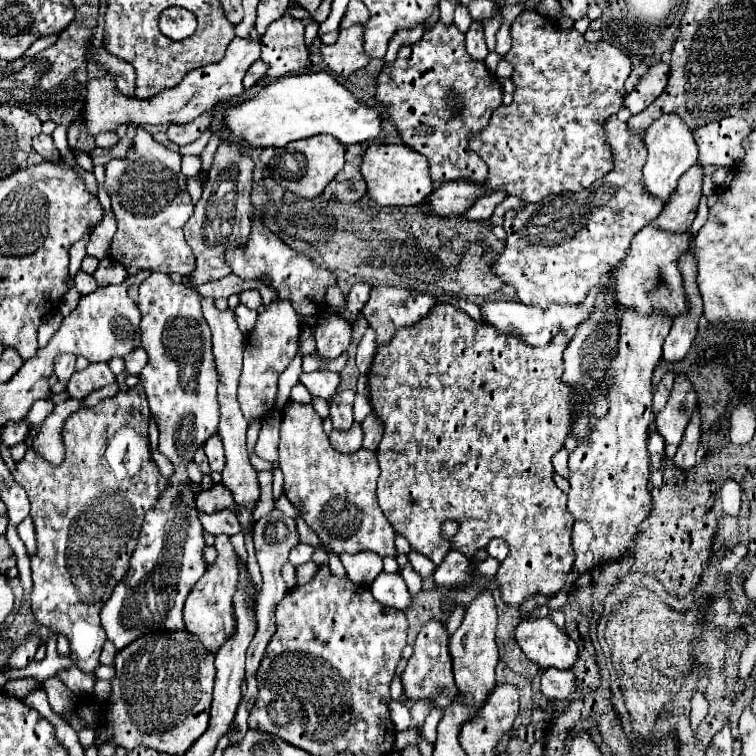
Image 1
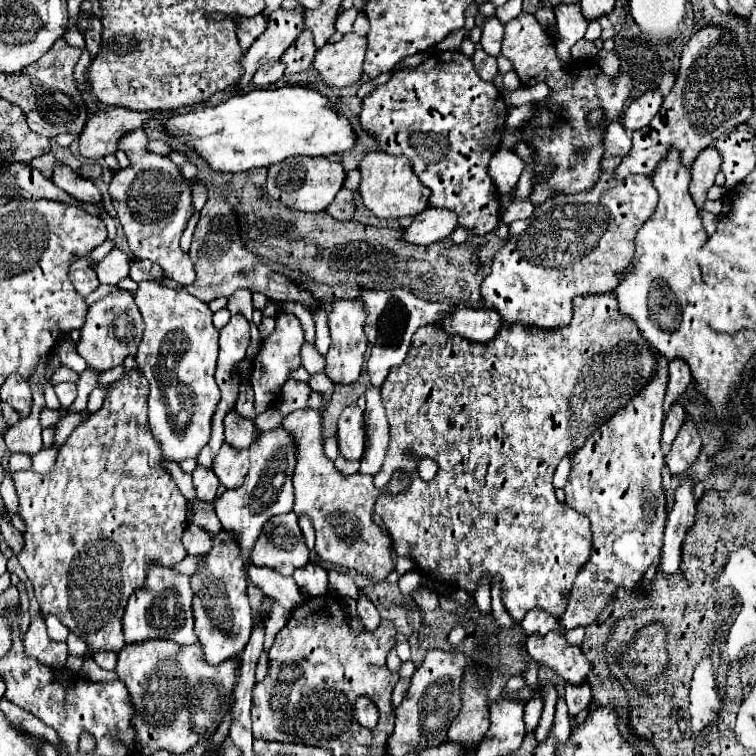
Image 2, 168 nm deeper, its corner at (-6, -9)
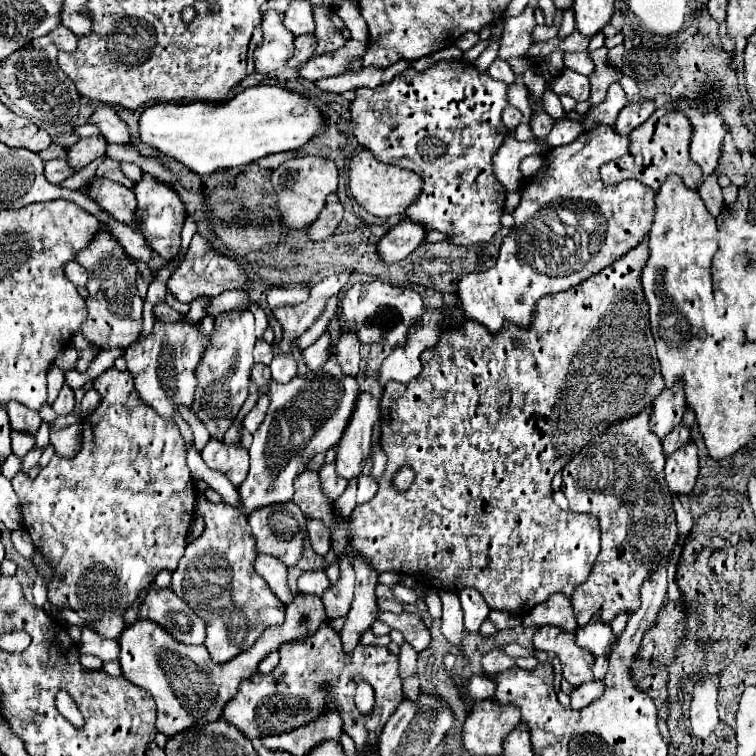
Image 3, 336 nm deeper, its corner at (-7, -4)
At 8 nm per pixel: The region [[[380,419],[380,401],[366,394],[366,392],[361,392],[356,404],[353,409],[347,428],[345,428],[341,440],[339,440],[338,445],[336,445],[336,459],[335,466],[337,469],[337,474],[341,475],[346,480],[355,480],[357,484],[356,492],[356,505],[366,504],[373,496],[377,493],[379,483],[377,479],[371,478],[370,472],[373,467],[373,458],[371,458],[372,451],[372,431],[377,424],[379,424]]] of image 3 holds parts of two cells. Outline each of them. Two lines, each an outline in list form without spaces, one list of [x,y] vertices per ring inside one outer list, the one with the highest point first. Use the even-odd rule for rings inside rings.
[[[361,392],[347,428],[336,445],[337,474],[350,481],[361,474],[372,451],[372,431],[380,419],[380,401]]]
[[[371,454],[365,462],[361,474],[355,480],[355,483],[357,484],[357,492],[355,494],[356,505],[366,504],[370,499],[373,499],[377,490],[379,490],[377,479],[371,478],[370,475],[371,468],[373,467],[373,458],[371,458]]]

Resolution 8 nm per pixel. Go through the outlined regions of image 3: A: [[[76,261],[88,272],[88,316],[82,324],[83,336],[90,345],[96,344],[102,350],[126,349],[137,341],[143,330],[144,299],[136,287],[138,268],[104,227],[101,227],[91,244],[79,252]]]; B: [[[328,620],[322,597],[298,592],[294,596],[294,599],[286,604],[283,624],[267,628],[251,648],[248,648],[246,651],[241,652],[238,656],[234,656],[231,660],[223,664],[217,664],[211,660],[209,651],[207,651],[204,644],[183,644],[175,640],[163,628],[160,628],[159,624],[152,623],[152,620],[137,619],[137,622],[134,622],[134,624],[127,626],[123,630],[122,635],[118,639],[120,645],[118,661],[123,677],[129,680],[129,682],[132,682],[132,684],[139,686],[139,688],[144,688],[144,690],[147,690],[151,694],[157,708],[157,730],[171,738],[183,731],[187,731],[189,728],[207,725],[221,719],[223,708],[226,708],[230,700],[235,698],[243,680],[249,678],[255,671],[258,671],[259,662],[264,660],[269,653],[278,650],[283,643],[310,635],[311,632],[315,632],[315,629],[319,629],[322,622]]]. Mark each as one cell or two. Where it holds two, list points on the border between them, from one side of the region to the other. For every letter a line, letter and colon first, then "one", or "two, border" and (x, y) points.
A: one
B: one

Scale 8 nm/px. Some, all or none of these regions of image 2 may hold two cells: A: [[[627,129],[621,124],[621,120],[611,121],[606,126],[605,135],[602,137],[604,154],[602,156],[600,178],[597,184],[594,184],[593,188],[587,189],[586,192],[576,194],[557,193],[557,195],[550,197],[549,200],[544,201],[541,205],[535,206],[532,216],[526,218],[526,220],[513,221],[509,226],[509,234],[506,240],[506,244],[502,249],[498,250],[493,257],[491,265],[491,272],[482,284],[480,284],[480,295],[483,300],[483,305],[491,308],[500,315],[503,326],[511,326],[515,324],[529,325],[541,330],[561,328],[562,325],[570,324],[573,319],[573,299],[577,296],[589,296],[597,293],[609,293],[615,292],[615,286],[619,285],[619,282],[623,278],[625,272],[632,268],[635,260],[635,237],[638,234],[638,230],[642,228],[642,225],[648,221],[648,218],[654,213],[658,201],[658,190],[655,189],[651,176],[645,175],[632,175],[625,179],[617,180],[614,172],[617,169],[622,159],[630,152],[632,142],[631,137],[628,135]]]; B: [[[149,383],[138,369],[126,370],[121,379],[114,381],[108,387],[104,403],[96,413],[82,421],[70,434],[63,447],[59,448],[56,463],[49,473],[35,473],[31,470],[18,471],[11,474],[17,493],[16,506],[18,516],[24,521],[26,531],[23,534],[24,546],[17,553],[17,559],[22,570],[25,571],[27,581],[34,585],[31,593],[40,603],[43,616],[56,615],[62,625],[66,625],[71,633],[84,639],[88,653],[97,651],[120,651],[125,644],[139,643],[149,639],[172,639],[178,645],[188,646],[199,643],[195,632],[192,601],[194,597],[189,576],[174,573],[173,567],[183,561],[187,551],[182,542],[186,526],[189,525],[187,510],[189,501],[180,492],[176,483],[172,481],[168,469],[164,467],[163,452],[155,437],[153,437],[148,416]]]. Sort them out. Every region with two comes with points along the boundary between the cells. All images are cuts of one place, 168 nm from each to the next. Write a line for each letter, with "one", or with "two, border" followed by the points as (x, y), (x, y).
A: one
B: two, border (172, 568), (152, 564), (148, 568), (144, 584), (127, 599), (121, 619), (125, 643)

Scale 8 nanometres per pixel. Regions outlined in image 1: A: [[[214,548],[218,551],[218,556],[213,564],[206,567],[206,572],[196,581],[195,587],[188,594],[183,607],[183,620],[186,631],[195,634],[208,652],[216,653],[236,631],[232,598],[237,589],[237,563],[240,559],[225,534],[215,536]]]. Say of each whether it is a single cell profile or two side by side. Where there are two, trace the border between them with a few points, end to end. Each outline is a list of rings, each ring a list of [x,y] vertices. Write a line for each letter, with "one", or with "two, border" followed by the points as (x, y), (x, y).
A: one

